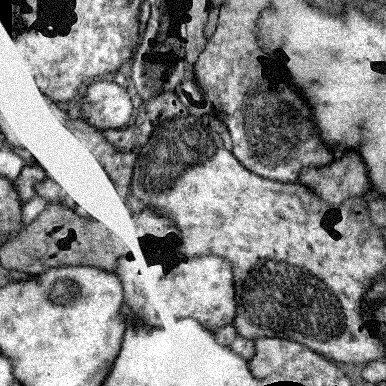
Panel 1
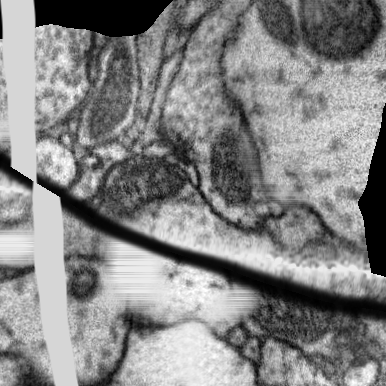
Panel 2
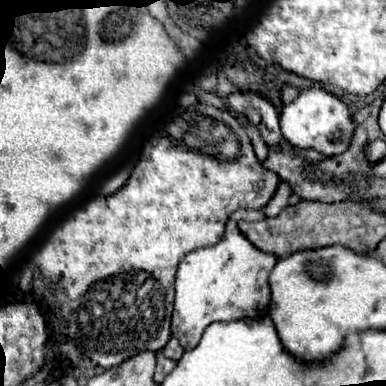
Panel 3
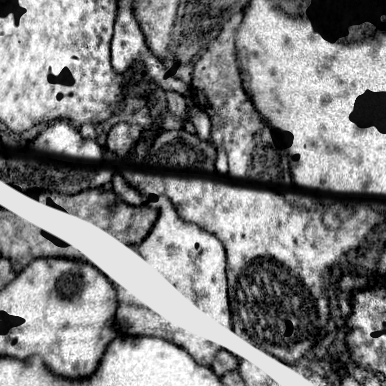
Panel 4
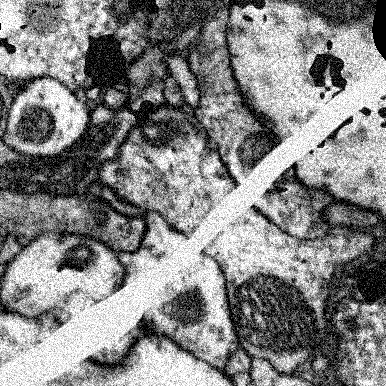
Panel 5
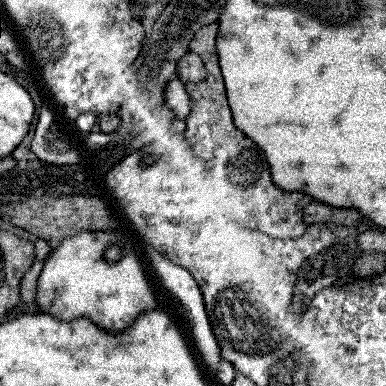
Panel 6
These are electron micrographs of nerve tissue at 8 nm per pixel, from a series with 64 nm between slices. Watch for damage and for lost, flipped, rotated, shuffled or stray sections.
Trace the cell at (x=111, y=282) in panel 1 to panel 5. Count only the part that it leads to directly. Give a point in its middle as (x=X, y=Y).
(x=76, y=277)

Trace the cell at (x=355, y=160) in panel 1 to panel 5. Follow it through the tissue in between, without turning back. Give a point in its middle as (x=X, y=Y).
(x=339, y=214)

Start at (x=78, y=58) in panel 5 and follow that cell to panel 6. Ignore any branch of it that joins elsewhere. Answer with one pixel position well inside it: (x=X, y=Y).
(x=55, y=35)

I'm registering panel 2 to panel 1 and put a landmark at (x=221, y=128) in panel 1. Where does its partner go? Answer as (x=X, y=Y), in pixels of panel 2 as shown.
(x=185, y=165)

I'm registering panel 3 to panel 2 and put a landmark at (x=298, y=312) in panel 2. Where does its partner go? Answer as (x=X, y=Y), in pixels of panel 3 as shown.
(x=109, y=327)

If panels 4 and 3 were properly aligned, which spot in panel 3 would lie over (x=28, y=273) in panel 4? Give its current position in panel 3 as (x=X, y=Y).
(x=357, y=253)

